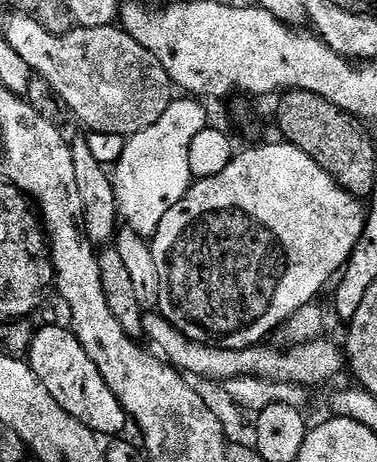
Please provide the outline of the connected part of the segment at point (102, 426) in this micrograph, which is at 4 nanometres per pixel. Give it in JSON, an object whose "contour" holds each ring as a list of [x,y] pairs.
{"contour":[[[38,327],[33,333],[33,344],[30,346],[27,363],[39,382],[47,386],[51,398],[55,398],[55,402],[59,402],[59,406],[63,406],[67,414],[83,422],[83,426],[102,438],[113,438],[124,433],[121,431],[127,425],[127,417],[123,406],[115,398],[107,382],[103,382],[99,366],[95,366],[95,362],[87,358],[87,350],[83,350],[79,338],[72,330]]]}

